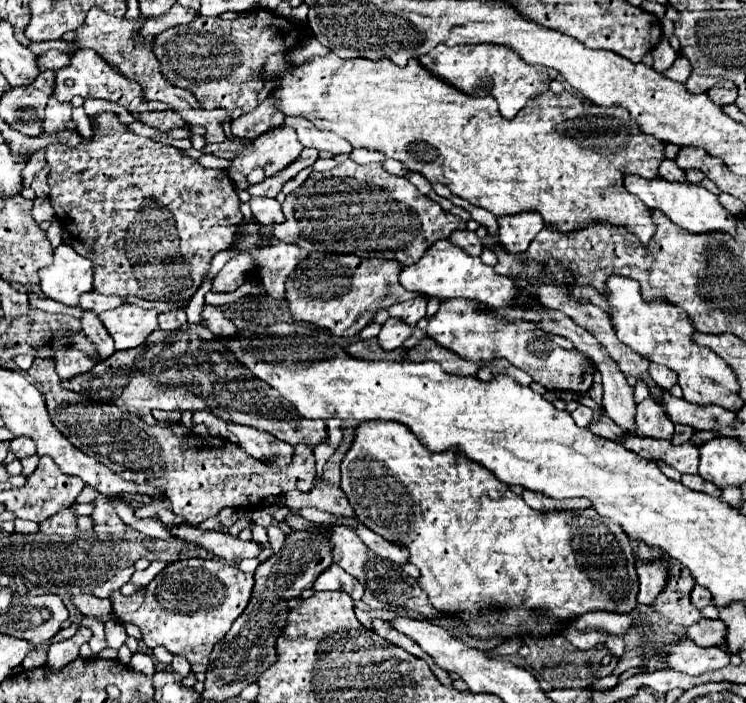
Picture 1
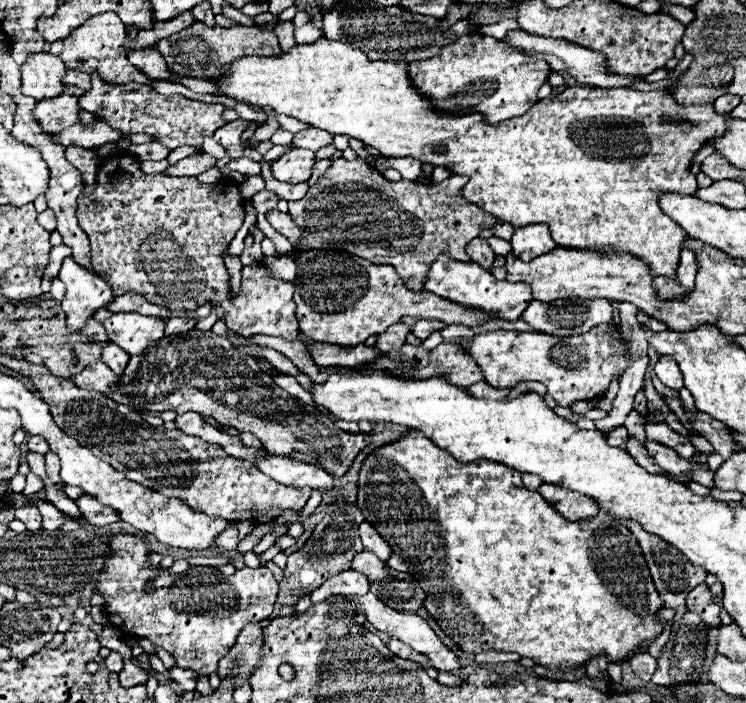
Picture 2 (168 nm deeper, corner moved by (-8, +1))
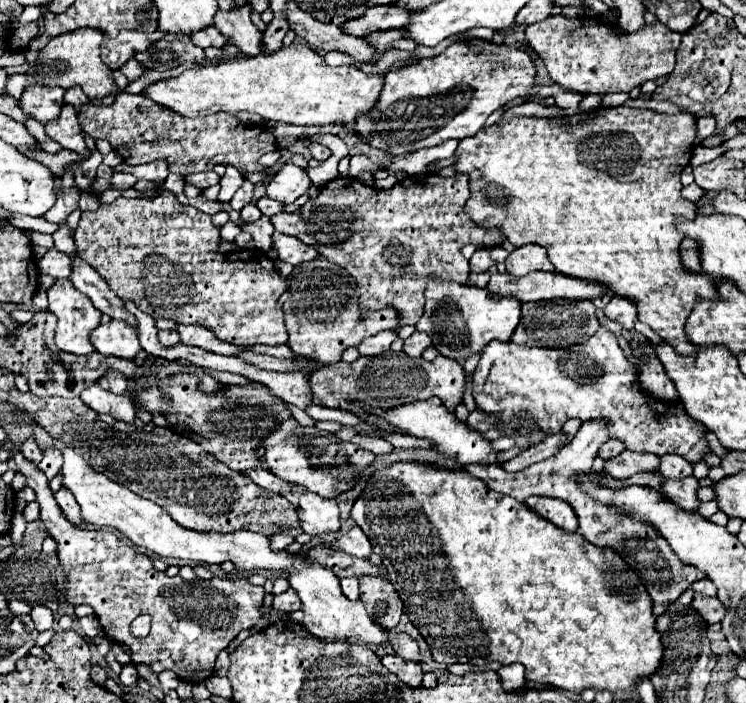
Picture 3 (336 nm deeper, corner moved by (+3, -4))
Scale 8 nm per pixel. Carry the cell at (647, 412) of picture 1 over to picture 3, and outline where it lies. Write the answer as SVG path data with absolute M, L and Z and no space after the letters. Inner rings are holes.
M666 453L660 465L660 473L664 477L672 477L672 479L680 479L680 477L688 477L692 475L692 463L688 463L684 457L674 455L674 453Z

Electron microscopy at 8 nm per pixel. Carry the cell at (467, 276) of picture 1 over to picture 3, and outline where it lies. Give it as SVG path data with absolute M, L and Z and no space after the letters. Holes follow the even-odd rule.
M436 279L428 281L426 307L422 319L416 323L416 329L428 333L432 337L432 345L444 357L464 363L468 355L482 351L492 339L510 341L510 335L520 321L520 305L522 303L514 297L492 297L488 289Z

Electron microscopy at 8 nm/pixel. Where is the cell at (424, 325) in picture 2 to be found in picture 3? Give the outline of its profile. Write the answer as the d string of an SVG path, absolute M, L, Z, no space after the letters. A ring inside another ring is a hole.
M414 331L404 341L404 353L410 357L420 357L426 347L430 347L430 337L426 333L420 333L420 331Z

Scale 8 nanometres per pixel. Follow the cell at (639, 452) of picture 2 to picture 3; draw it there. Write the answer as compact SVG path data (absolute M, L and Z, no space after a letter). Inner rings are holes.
M692 475L684 479L664 477L664 485L662 485L662 493L670 497L670 501L674 501L682 509L694 509L694 511L698 509L696 489L698 489L698 481Z

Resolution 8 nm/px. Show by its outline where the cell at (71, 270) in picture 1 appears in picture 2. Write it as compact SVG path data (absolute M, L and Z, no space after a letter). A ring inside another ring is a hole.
M65 258L59 270L59 280L67 288L61 304L67 316L67 330L71 334L79 332L99 308L115 298L111 286L103 278L79 268L73 258Z

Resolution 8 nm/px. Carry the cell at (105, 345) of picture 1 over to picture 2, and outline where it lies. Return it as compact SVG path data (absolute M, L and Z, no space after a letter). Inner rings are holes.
M109 344L105 350L103 350L103 362L117 374L121 376L127 362L129 362L129 354L123 352L117 344Z

